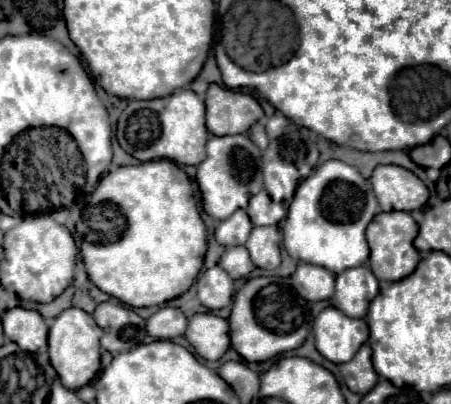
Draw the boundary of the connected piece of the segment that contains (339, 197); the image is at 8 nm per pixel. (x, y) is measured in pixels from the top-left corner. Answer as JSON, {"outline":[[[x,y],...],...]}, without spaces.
{"outline":[[[328,160],[318,166],[308,180],[302,180],[284,220],[284,248],[290,258],[320,264],[334,274],[360,266],[368,260],[364,230],[380,212],[372,186],[360,172],[340,160]]]}

